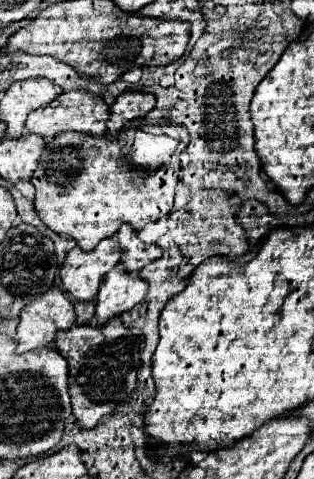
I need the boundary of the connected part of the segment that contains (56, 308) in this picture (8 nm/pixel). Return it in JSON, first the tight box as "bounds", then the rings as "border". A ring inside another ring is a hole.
{"bounds":[16,286,76,354],"border":[[[54,286],[20,312],[16,354],[50,346],[58,330],[70,330],[74,324],[76,312],[72,302]]]}

